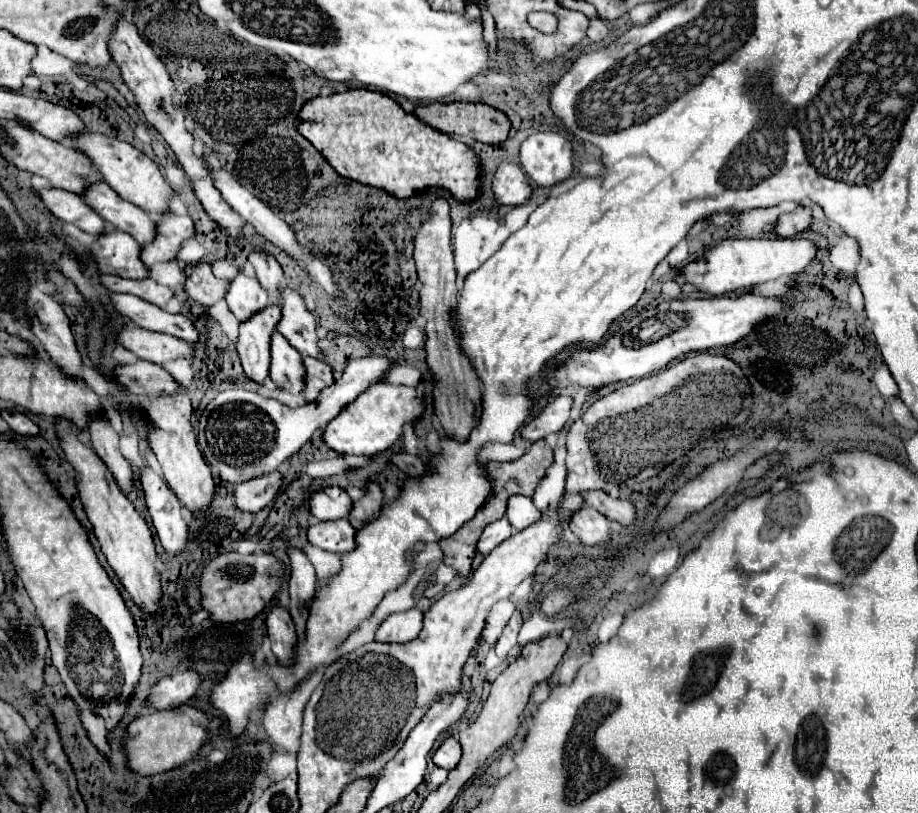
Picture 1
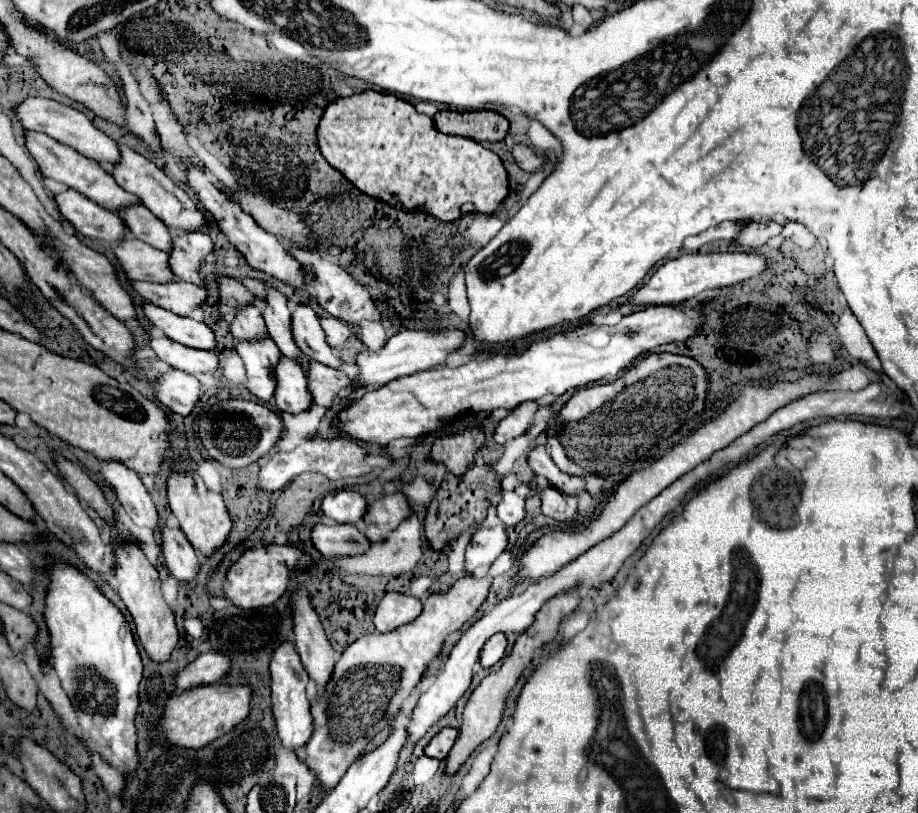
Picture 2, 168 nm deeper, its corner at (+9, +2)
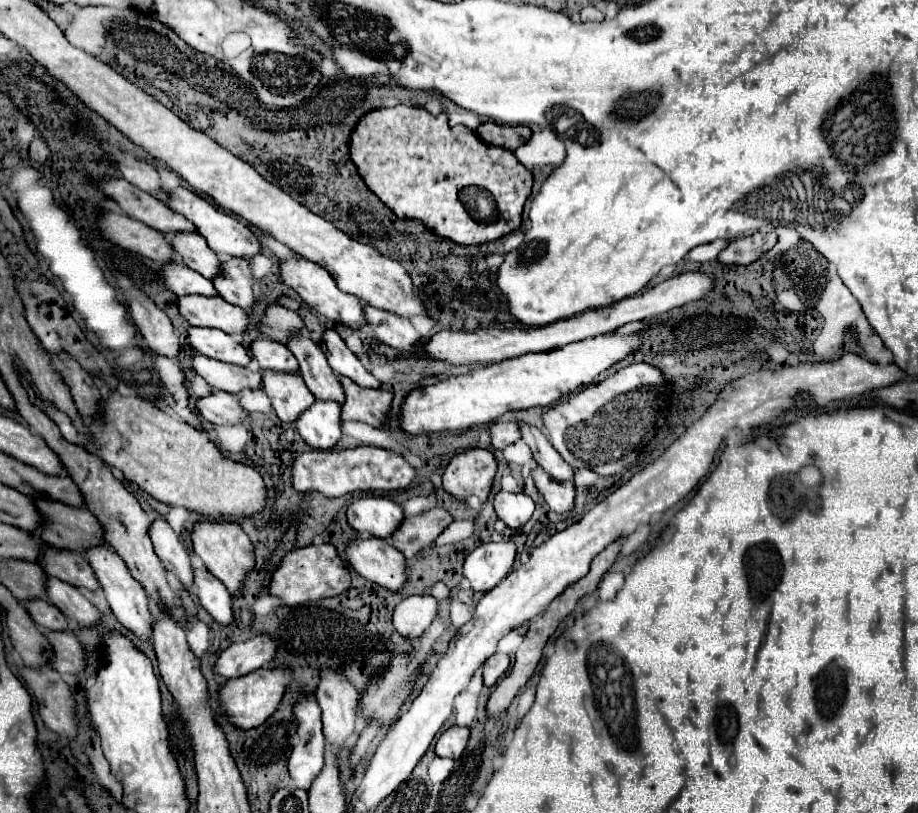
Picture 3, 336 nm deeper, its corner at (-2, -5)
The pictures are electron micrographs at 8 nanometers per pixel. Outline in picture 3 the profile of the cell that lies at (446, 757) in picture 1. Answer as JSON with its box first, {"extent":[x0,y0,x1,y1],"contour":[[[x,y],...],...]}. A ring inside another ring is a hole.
{"extent":[436,725,470,759],"contour":[[[454,725],[450,729],[446,729],[440,739],[436,741],[436,755],[438,757],[448,757],[448,759],[458,759],[462,755],[462,751],[466,749],[470,737],[470,729],[468,727],[460,727]]]}

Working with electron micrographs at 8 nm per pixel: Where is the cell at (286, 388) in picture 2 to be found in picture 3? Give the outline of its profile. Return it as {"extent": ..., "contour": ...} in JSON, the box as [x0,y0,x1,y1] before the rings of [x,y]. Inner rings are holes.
{"extent":[296,401,342,451],"contour":[[[316,401],[308,411],[304,411],[298,421],[296,429],[302,439],[318,451],[334,449],[342,437],[340,429],[340,405],[334,401]]]}

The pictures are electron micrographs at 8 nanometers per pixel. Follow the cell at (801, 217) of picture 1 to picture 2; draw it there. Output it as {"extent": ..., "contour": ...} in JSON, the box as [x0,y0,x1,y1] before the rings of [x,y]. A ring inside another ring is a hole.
{"extent":[735,220,783,248],"contour":[[[761,220],[761,222],[751,222],[747,224],[739,236],[735,238],[735,244],[739,246],[749,246],[749,248],[759,248],[763,246],[769,238],[781,234],[783,226],[773,222],[773,220]]]}

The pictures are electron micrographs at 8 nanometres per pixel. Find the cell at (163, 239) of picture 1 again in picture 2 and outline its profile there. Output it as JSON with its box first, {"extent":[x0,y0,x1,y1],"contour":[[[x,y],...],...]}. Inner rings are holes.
{"extent":[169,232,213,286],"contour":[[[187,232],[187,236],[173,236],[173,246],[169,252],[169,264],[171,272],[175,272],[177,278],[193,282],[197,286],[203,286],[203,280],[199,280],[201,260],[213,252],[213,242],[203,232]]]}

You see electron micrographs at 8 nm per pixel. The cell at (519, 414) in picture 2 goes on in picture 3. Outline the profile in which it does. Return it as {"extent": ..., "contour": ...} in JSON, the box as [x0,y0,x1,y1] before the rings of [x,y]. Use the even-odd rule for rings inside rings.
{"extent":[488,421,520,449],"contour":[[[498,421],[498,423],[492,423],[488,427],[490,431],[490,441],[496,449],[504,449],[506,445],[512,445],[520,439],[520,431],[518,431],[518,425],[512,423],[512,421]]]}

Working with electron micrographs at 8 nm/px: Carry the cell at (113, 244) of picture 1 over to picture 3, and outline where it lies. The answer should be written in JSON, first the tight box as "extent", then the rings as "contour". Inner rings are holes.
{"extent":[162,263,218,297],"contour":[[[168,263],[162,267],[166,285],[170,291],[174,291],[176,295],[206,295],[206,297],[214,297],[218,295],[218,291],[214,289],[212,281],[198,275],[196,271],[192,271],[190,267],[182,265],[182,263]]]}

